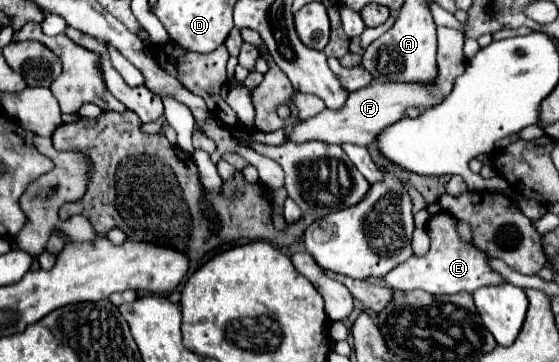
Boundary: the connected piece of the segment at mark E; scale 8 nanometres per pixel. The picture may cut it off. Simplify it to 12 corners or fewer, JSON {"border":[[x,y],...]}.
{"border":[[454,218],[426,224],[430,250],[386,276],[390,292],[472,294],[504,278],[458,238]]}

